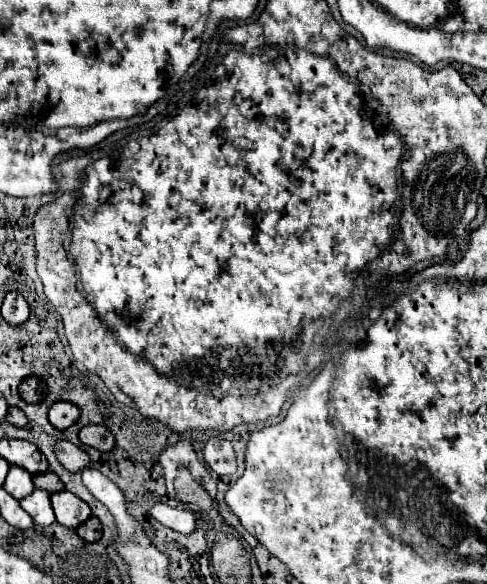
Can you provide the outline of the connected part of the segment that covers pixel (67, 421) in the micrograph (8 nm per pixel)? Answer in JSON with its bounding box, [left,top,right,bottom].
[48,401,80,429]

